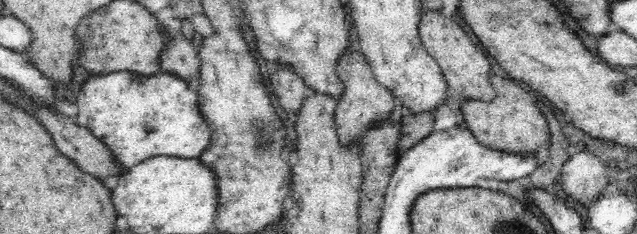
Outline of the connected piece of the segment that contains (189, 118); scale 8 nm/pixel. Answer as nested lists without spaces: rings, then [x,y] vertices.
[[[118,71],[112,74],[95,76],[88,79],[78,92],[77,125],[86,127],[101,143],[109,148],[109,154],[115,162],[115,168],[129,171],[131,167],[146,159],[157,156],[177,156],[181,159],[197,159],[209,145],[211,130],[200,112],[200,103],[197,93],[187,82],[177,76],[161,73],[148,78],[133,72]]]

